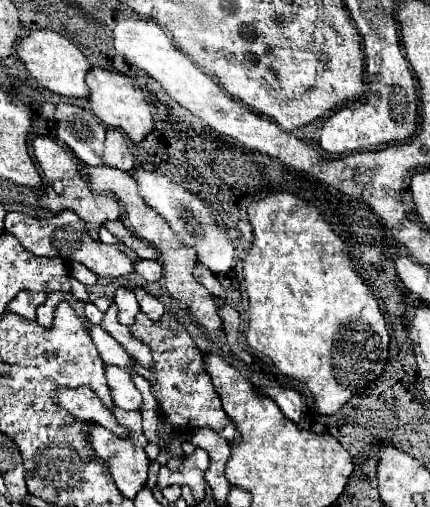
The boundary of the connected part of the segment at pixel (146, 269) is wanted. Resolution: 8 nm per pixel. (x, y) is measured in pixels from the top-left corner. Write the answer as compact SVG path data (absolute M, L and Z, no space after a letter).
M138 260L136 262L136 272L144 276L148 282L156 282L162 278L162 266L158 260Z

